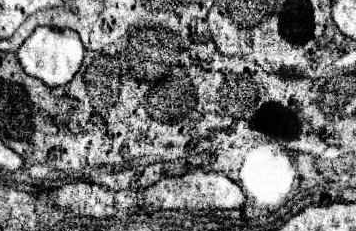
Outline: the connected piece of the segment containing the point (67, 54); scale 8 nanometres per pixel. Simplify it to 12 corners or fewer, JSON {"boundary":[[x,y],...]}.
{"boundary":[[39,26],[17,52],[47,86],[73,80],[85,48],[75,30]]}

